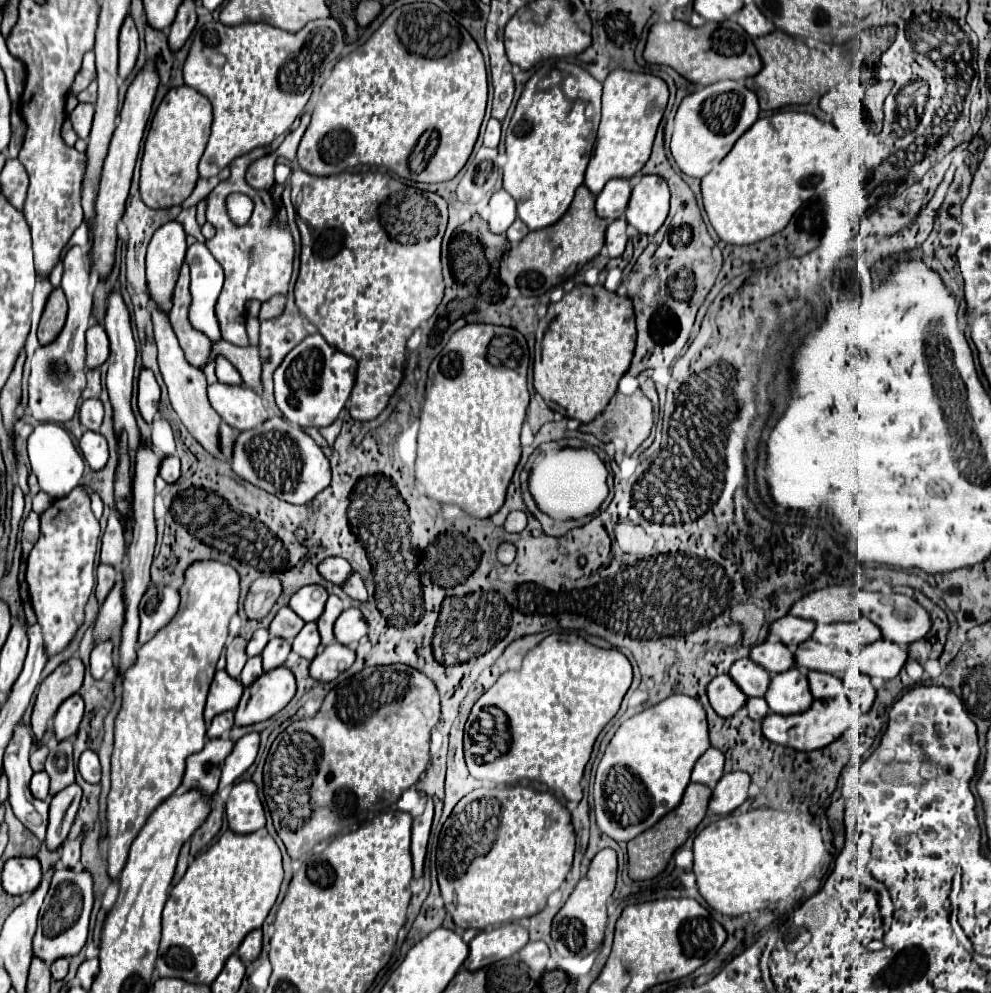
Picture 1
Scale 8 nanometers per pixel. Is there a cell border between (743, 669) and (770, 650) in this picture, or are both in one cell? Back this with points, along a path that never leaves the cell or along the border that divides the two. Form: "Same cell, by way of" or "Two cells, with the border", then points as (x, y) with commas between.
Two cells, with the border (746, 656), (748, 658), (751, 658), (755, 663), (759, 663), (760, 666), (763, 666), (772, 676)

